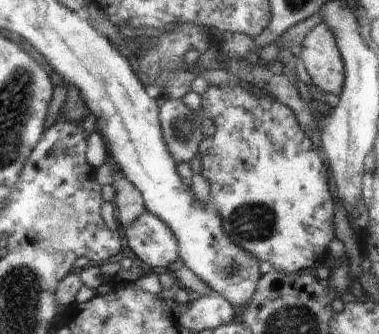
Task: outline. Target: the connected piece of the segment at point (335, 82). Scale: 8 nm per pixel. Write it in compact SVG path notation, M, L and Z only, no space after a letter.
M318 24L304 39L303 48L297 56L303 60L307 74L311 77L313 85L323 92L332 92L339 96L344 85L344 64L340 50L337 46L332 30L325 24Z

